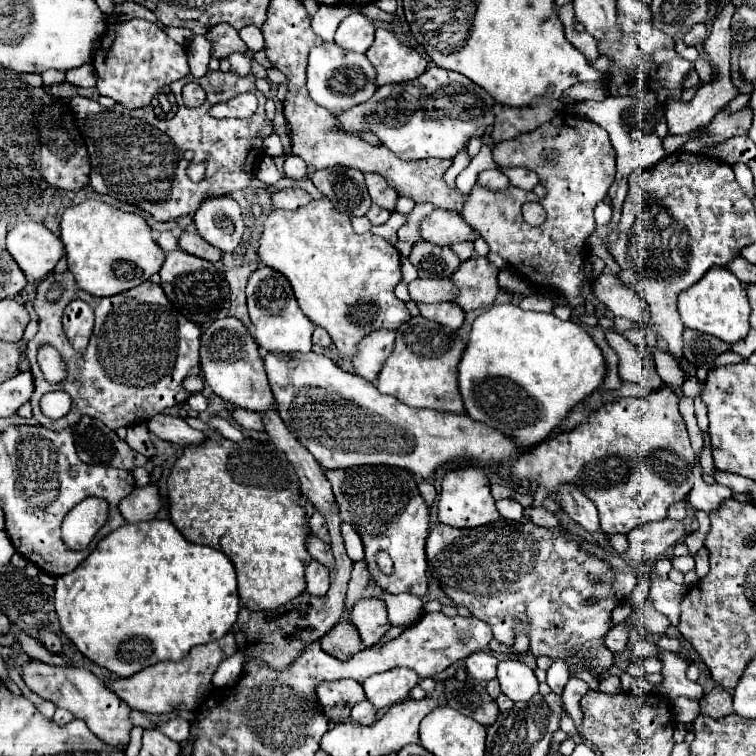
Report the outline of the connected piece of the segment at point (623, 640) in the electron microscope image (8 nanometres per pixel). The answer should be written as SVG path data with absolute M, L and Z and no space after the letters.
M630 619L624 621L624 623L620 623L620 625L616 625L614 629L610 629L608 635L606 635L606 639L604 639L604 643L606 643L606 647L612 653L618 653L618 651L622 651L626 647L628 635L630 635Z

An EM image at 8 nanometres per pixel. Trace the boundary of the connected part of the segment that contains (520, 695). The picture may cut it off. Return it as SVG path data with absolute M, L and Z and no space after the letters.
M504 659L498 663L498 681L502 685L502 693L512 701L528 701L538 693L534 671L518 659Z

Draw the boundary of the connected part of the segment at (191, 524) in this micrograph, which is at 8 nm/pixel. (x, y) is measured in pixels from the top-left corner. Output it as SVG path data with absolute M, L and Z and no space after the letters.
M208 437L198 447L186 447L184 455L174 463L168 479L170 519L174 527L192 543L202 543L220 549L236 567L238 595L250 611L270 611L298 597L304 587L304 567L312 559L304 547L308 517L300 481L294 467L284 459L272 443L264 445L258 439L232 443L224 437Z

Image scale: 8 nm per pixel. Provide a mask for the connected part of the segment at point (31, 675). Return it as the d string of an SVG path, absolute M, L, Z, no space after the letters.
M30 659L22 665L22 679L42 699L52 701L56 707L68 709L74 717L82 719L90 731L108 745L122 745L130 739L132 723L128 719L130 707L114 691L110 691L92 671L84 667L54 667L38 659Z

